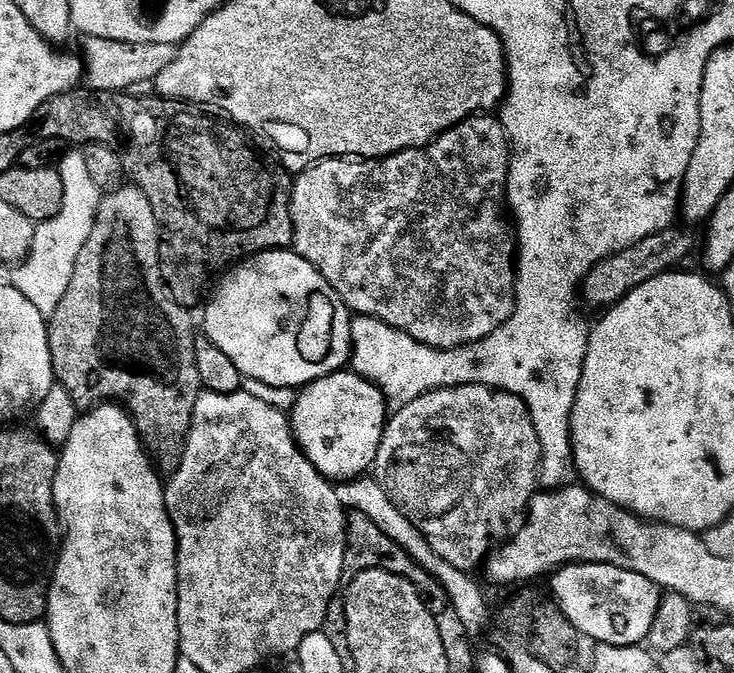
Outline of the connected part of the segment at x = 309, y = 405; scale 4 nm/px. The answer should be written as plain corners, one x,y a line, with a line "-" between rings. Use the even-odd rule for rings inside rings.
333,370
329,376
315,380
299,389
298,395
290,409
290,436
298,447
304,451
309,465
329,482
347,482
360,477
369,471
370,465
376,455
376,448
380,444
380,437
384,435
386,412
384,395
375,385
369,383
362,376
357,376
351,370

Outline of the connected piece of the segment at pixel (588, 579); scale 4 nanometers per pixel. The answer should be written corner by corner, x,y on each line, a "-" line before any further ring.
568,564
565,568
557,568
551,580
555,607
581,637
589,636
597,645
628,648
645,639
644,611
648,604
644,599
650,585
642,574
609,564

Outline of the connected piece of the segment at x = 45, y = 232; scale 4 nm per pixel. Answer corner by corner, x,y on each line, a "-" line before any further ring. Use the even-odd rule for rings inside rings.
78,150
66,155
61,164
58,179
61,185
61,210
52,222
42,222
35,229
32,253
17,265
11,272
11,285
40,312
45,318
50,318
58,302
65,296
72,276
72,268
76,263
82,247
90,234
90,230
96,223
97,210
103,200
104,192
90,178
86,168
86,157
-
56,224
56,228
55,225
-
56,248
56,251
54,251
-
35,250
38,250
35,252

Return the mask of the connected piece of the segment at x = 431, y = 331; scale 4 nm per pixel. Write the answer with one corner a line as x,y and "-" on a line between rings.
465,122
465,123
463,123
463,124
455,124
455,125
454,125
454,126
453,126
453,128
448,128
448,129
446,129
446,130
445,130
445,132
443,132
443,133
442,133
442,134
441,134
441,135
440,135
440,136
437,136
437,137
436,137
436,139
435,139
435,140
433,140
433,141
432,141
432,143
431,143
431,144
426,144
426,145
424,145
424,147
423,147
423,148
407,148
407,149
406,149
406,150
405,150
405,151
404,151
404,152
395,152
395,153
394,153
394,154
393,154
393,156
386,156
386,157
383,157
383,158
381,158
381,159
378,159
378,160
365,160
365,159
361,159
361,160
359,160
359,159
356,159
356,158
333,158
333,159
330,159
330,160
321,160
321,161
320,161
320,163
319,163
319,164
314,164
314,165
312,165
312,167
310,167
310,168
305,168
305,169
303,169
303,171
301,171
301,172
300,172
300,173
299,173
299,175
297,175
297,176
300,176
300,177
298,177
298,178
297,178
297,180
296,180
296,185
294,185
294,186
293,186
293,188
292,188
292,201
290,201
290,202
289,202
289,204
288,204
288,212
289,212
289,214
290,214
290,215
292,215
292,244
291,244
291,247
292,247
292,248
293,248
293,249
294,249
294,251
295,251
295,252
296,252
296,253
297,253
297,254
298,254
298,255
300,255
300,257
301,257
301,258
302,258
302,259
304,259
304,260
305,260
305,261
306,261
306,262
310,262
310,263
311,263
311,264
312,264
312,265
313,265
313,266
315,266
315,268
317,268
317,269
318,269
318,270
319,270
319,272
320,272
320,277
321,277
321,278
323,278
323,280
324,280
324,282
325,282
325,285
327,285
327,287
328,287
328,288
329,288
329,289
331,289
331,291
332,291
332,292
333,292
333,293
334,293
334,296
335,296
335,299
336,299
336,300
337,300
337,301
339,301
339,303
340,303
340,300
341,300
341,302
342,302
342,303
344,303
344,304
345,304
345,306
346,306
346,307
348,307
348,308
349,308
349,310
350,310
350,311
352,311
352,314
355,314
355,315
356,315
356,316
369,316
369,317
370,317
370,318
374,318
374,319
375,319
375,320
381,320
381,321
382,321
382,322
383,322
383,323
384,323
384,324
389,324
389,325
390,325
390,326
391,326
391,328
397,328
397,330
398,330
398,331
400,331
400,332
405,332
405,333
406,333
406,335
408,335
408,336
409,336
409,337
410,337
410,338
414,338
414,339
415,339
415,340
417,340
417,342
419,342
419,343
420,343
420,344
424,344
424,345
426,345
426,347
428,347
428,348
461,348
461,347
462,347
462,345
463,345
463,344
476,344
476,343
478,343
478,342
479,342
479,341
480,341
480,340
484,340
484,339
486,339
486,337
488,337
488,336
489,336
489,334
491,334
491,333
492,333
492,332
493,332
493,331
494,331
494,330
495,330
495,328
500,328
500,327
502,327
502,326
503,326
503,325
504,325
504,323
506,323
506,321
508,321
508,319
509,319
509,318
510,318
510,317
511,317
511,316
512,316
512,313
513,313
513,311
514,311
514,305
512,305
512,284
513,284
513,288
514,288
514,276
513,276
513,280
512,280
512,268
513,268
513,272
514,272
514,264
513,264
513,261
512,261
512,264
511,264
511,262
510,262
510,261
508,261
508,236
507,236
507,234
506,234
506,233
504,233
504,228
503,228
503,226
502,226
502,225
500,225
500,224
484,224
484,211
486,211
486,210
487,210
487,208
488,208
488,180
487,180
487,178
486,178
486,177
484,177
484,171
486,171
486,170
487,170
487,168
488,168
488,148
487,148
487,146
486,146
486,145
484,145
484,136
483,136
483,134
482,134
482,133
480,133
480,128
479,128
479,126
478,126
478,125
476,125
476,124
472,124
472,123
476,123
476,122

